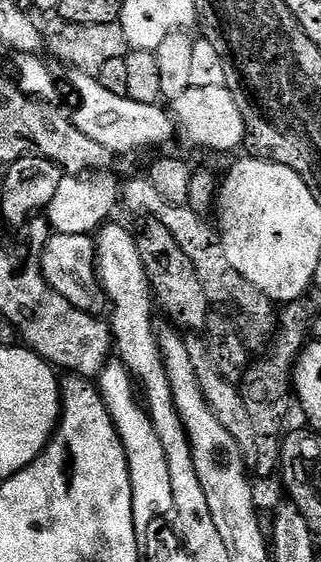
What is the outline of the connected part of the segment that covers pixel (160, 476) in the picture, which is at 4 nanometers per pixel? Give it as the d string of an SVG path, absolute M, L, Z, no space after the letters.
M111 359L104 364L99 370L97 388L113 419L113 427L125 447L129 479L133 487L135 528L146 531L151 517L163 519L173 510L173 483L169 483L169 463L165 463L165 450L161 447L161 439L157 439L157 431L153 431L153 423L146 408L137 396L136 382L122 361Z

